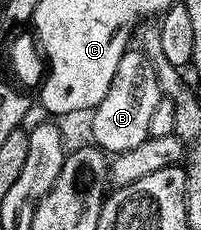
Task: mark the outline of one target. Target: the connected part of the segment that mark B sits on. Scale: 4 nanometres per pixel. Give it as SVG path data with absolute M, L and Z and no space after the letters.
M127 48L116 67L116 75L112 75L112 87L108 87L108 95L104 95L104 99L100 99L98 106L92 110L91 117L94 118L90 121L90 133L94 136L91 137L93 144L110 155L140 147L140 143L144 143L150 136L148 123L160 100L163 100L163 96L154 65L141 49Z

